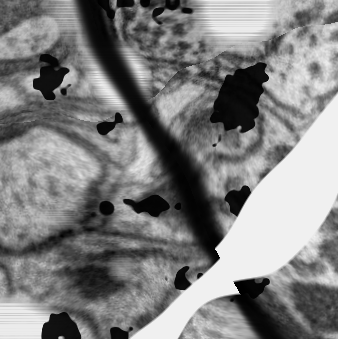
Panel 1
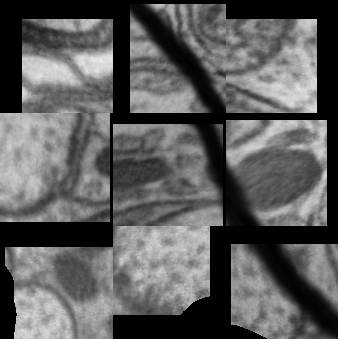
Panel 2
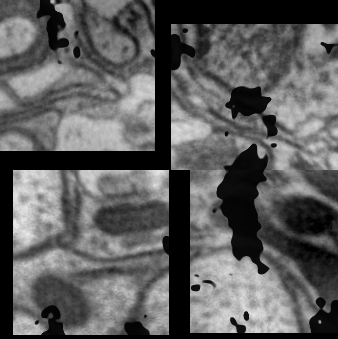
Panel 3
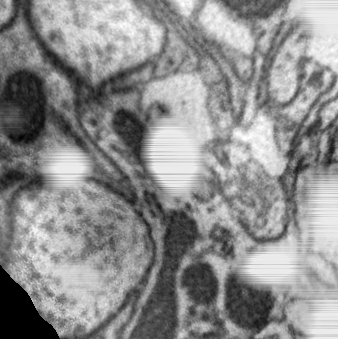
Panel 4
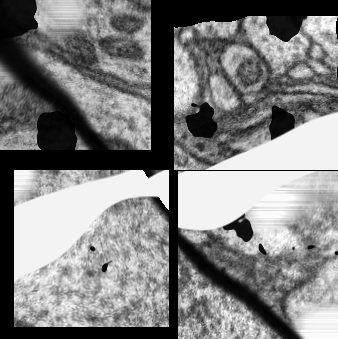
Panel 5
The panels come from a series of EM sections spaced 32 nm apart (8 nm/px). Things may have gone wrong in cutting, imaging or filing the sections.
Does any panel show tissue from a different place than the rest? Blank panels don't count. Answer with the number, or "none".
5

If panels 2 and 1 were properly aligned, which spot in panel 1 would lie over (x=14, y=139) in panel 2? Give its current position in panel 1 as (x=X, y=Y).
(x=13, y=186)

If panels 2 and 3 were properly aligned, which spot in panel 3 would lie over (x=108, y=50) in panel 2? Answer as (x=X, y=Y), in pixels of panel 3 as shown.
(x=43, y=66)

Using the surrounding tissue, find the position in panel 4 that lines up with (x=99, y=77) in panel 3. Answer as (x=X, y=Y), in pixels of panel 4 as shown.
(x=249, y=85)

